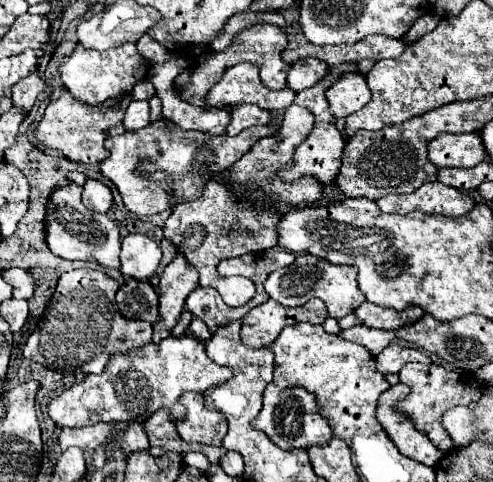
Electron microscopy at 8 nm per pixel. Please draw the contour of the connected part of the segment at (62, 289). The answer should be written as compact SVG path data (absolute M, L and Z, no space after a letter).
M77 268L77 270L63 272L57 282L57 290L55 290L53 298L47 304L45 314L41 316L37 328L33 330L27 344L23 346L23 356L33 362L43 364L45 368L61 372L61 374L101 374L113 354L129 354L129 350L135 350L135 346L139 348L139 346L145 346L147 342L151 342L153 328L149 322L125 320L117 312L117 308L115 308L117 288L119 288L119 284L101 270Z

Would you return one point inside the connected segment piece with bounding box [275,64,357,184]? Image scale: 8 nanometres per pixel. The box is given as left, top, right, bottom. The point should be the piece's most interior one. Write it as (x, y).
(319, 155)

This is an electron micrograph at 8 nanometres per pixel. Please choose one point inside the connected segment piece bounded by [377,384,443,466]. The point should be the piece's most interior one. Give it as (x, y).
(413, 444)

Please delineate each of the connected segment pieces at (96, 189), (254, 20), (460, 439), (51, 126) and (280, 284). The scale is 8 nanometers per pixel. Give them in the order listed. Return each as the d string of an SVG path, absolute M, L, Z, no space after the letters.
M87 180L83 186L83 204L97 212L107 212L113 204L111 190L99 180Z
M247 10L247 12L235 14L233 18L229 18L225 32L211 44L211 48L225 50L225 46L231 44L231 40L235 38L237 32L247 30L249 26L255 26L255 24L275 24L279 28L285 28L285 20L279 12L251 12L251 10Z
M469 406L449 408L441 418L443 428L455 446L467 446L477 438L477 422Z
M63 90L57 98L49 102L43 120L35 128L35 136L39 142L61 152L67 160L83 162L83 164L103 162L109 156L109 152L103 148L103 140L125 132L121 120L129 102L131 102L131 94L125 94L121 98L113 98L109 102L89 106L89 104L77 102L77 98L73 98L67 90Z
M299 254L291 266L269 274L269 278L265 280L265 292L269 294L269 298L277 300L283 306L301 306L311 298L321 298L327 304L329 316L337 320L351 314L357 306L365 302L365 296L357 286L355 266L333 266L323 258L311 254Z

